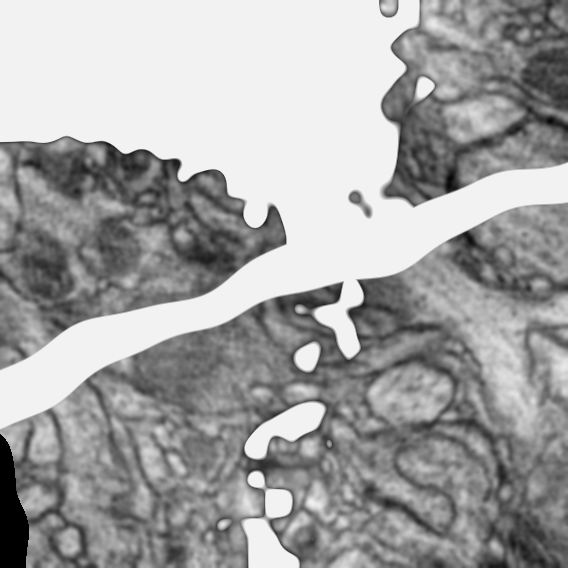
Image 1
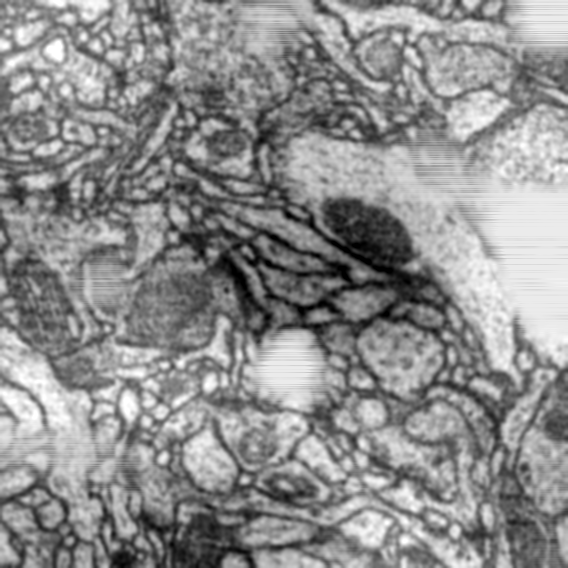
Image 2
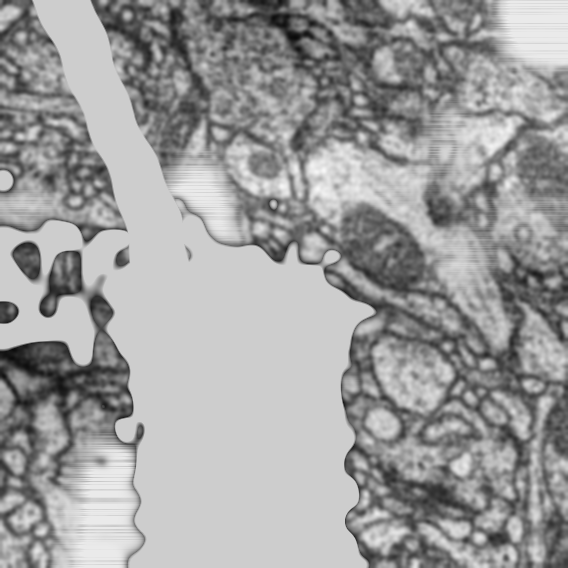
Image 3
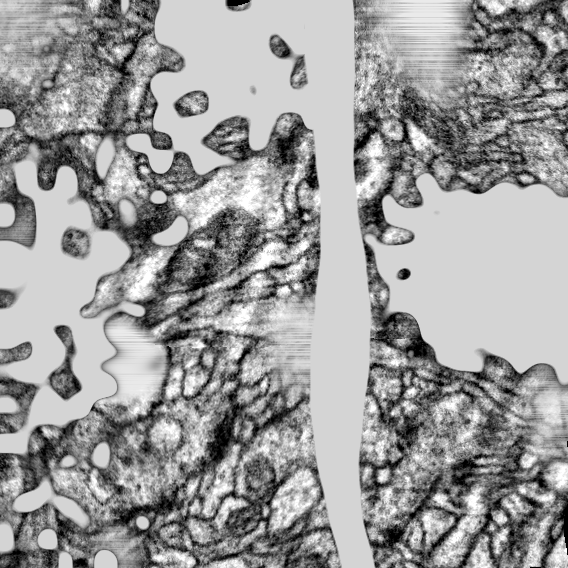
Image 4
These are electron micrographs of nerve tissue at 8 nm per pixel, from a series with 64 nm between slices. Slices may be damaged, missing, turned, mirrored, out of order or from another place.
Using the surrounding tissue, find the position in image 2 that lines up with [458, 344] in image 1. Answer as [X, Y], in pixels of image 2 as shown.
[449, 303]

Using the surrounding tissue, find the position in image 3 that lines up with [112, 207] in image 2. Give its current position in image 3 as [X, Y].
[105, 196]

